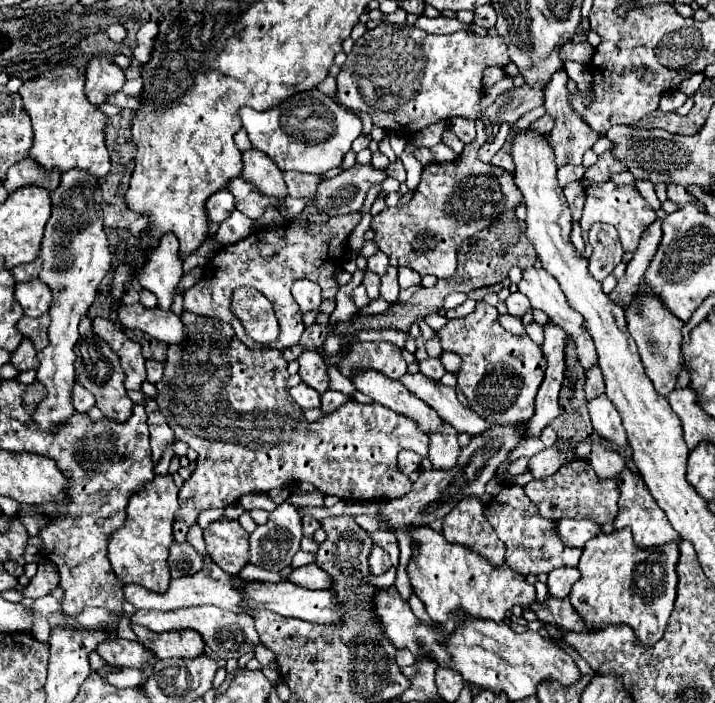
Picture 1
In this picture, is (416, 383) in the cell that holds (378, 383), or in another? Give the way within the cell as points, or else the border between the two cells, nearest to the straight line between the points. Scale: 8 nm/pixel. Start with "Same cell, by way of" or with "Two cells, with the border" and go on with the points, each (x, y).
Two cells, with the border (400, 379), (400, 382), (412, 394), (423, 400), (430, 408), (433, 408), (443, 421)

